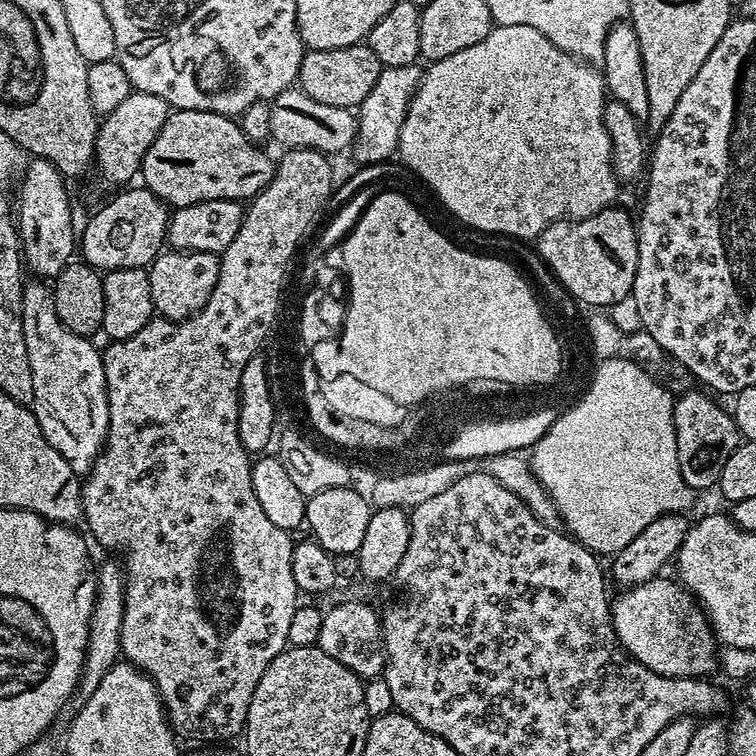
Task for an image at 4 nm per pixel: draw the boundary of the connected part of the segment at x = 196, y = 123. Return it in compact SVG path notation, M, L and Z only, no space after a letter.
M177 108L169 111L166 122L158 134L158 138L154 138L150 150L146 150L142 165L142 177L144 176L142 184L143 187L149 188L158 199L164 201L165 204L171 206L173 209L181 208L182 206L190 206L194 202L202 202L203 200L238 200L244 202L258 195L259 192L271 182L272 177L276 175L276 164L274 160L271 160L260 148L263 147L261 147L259 143L249 140L248 135L241 130L239 123L237 123L233 117L214 114L206 110L182 110L181 108Z

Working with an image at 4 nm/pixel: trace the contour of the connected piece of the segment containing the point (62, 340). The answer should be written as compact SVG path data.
M44 282L25 283L20 293L20 309L22 310L22 334L26 338L26 358L30 358L30 374L34 378L34 394L31 409L36 416L38 426L42 426L42 434L66 462L70 462L73 473L84 474L93 462L100 457L101 450L108 437L108 391L106 390L106 374L101 349L95 348L89 337L74 334L58 318L54 310L54 298L51 287Z

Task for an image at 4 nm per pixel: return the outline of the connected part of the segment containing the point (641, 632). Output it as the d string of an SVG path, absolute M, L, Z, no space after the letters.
M657 576L638 586L625 589L622 596L613 601L610 611L612 625L621 648L633 659L654 670L660 676L704 678L718 664L718 641L712 629L707 613L699 606L694 595L675 579L668 580L665 576Z

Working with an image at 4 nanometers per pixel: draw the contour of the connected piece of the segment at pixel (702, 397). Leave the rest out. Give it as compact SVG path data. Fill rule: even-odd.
M696 391L681 392L675 397L672 417L674 438L678 446L678 470L682 470L682 482L686 482L686 486L693 490L701 490L719 485L722 466L726 466L726 458L734 454L736 447L742 442L742 437L731 411L715 404L707 391Z

